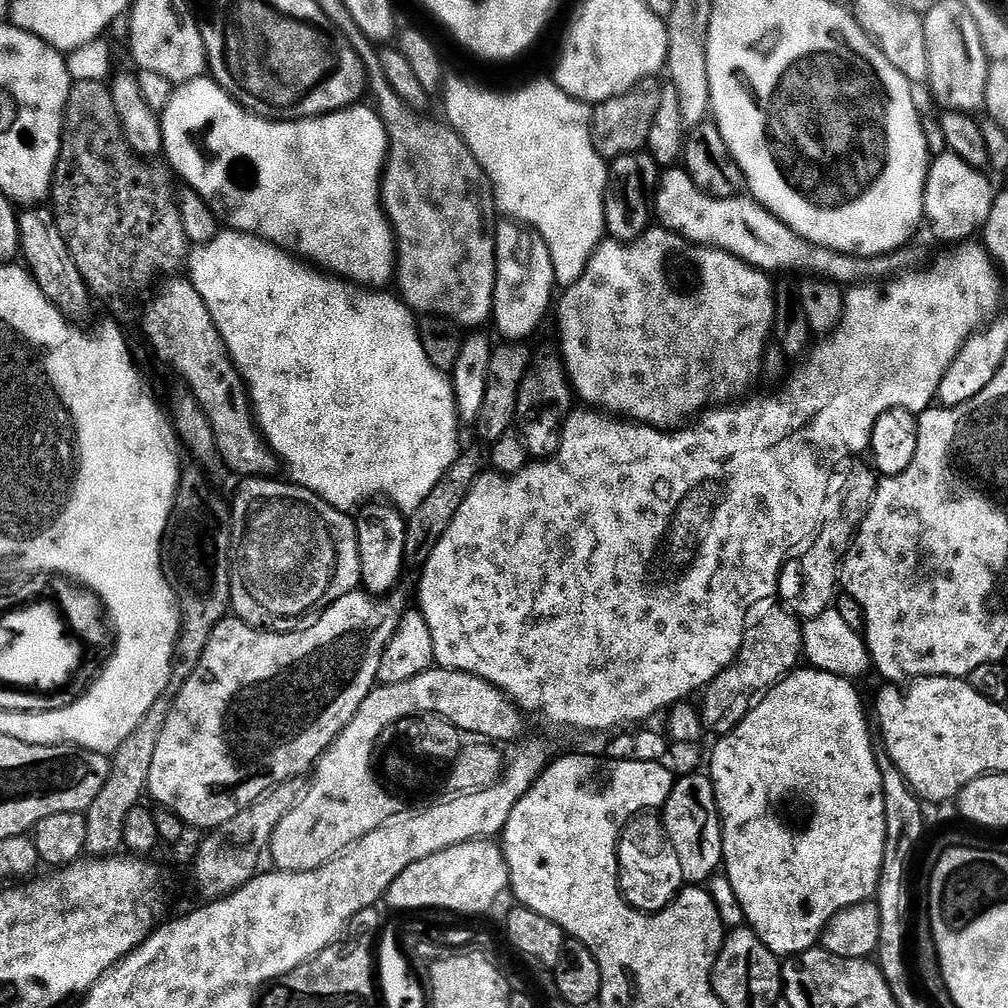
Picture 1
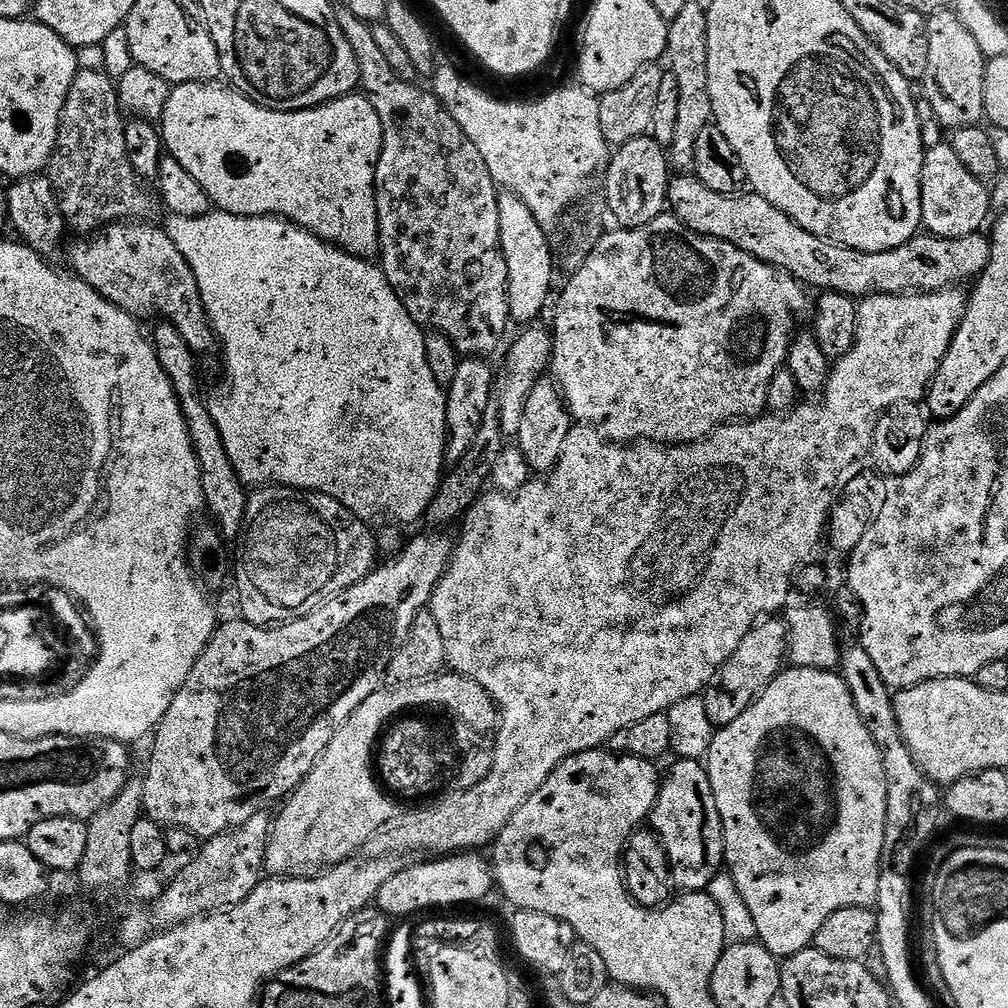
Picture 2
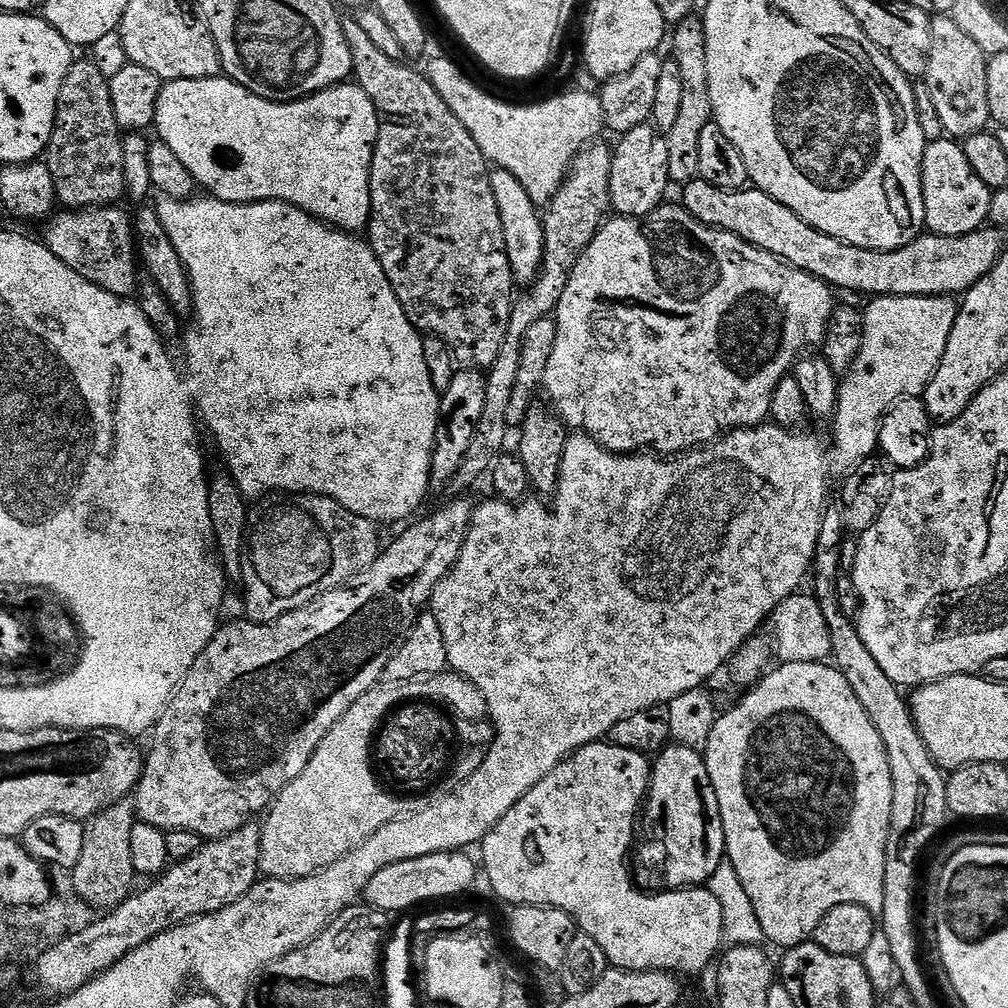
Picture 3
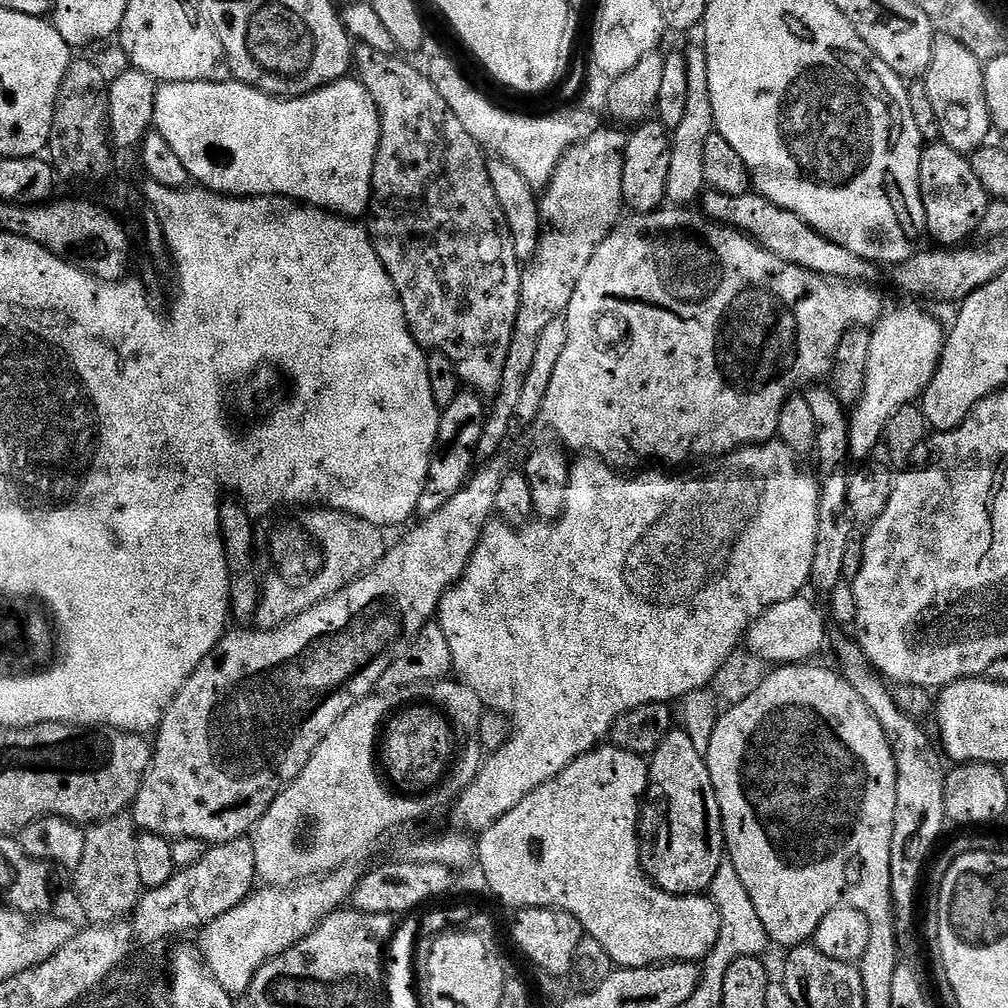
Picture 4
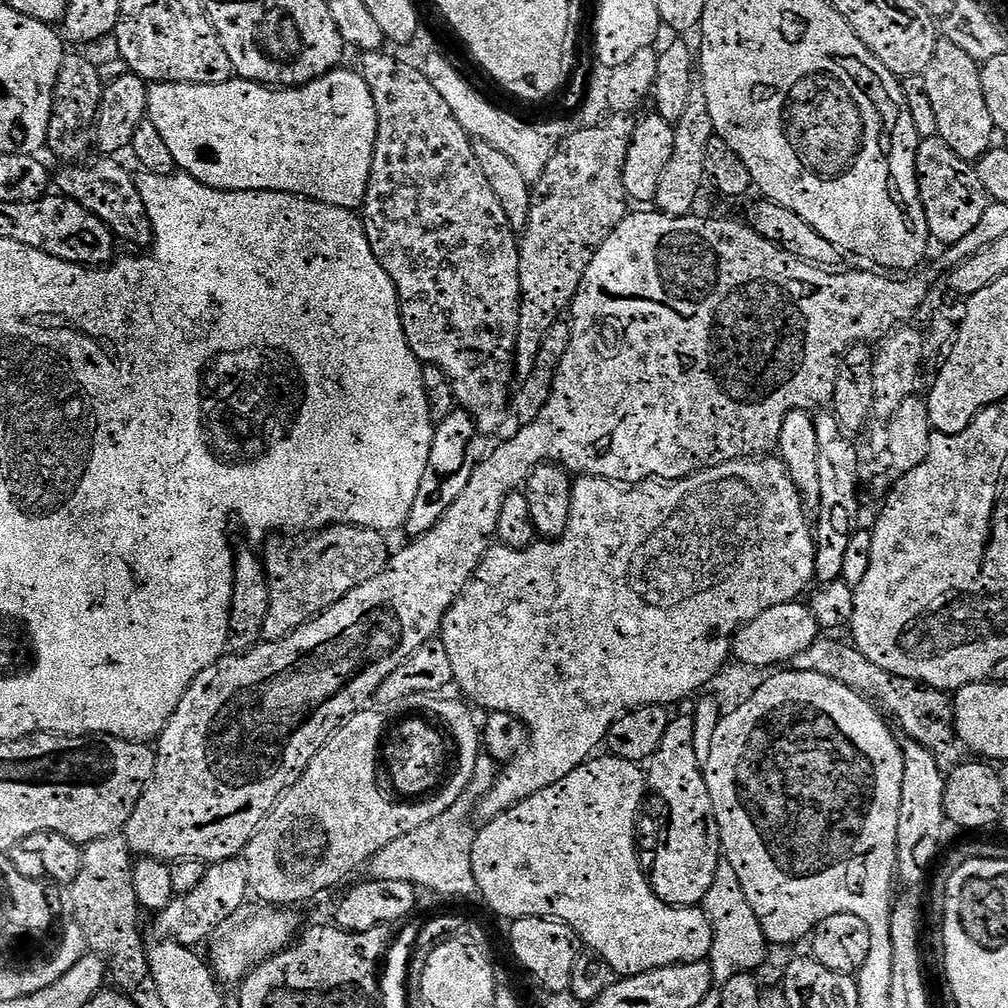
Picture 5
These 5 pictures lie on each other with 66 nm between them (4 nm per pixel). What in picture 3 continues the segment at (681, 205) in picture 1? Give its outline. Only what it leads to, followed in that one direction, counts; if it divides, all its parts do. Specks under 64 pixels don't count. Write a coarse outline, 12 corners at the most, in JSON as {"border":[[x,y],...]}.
{"border":[[683,187],[697,225],[864,298],[959,297],[1006,248],[992,226],[897,252],[822,235],[766,193]]}

